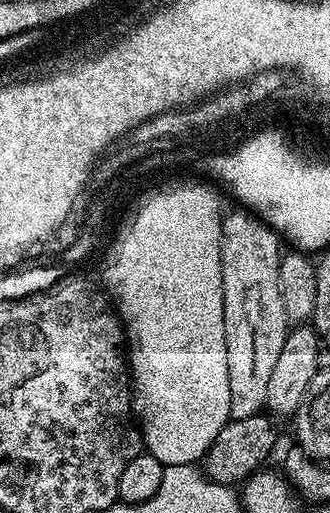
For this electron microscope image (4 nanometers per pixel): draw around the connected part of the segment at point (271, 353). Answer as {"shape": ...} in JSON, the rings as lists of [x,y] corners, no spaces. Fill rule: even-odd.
{"shape":[[[249,211],[241,212],[245,213],[226,212],[221,223],[223,327],[227,347],[227,383],[231,383],[229,416],[235,421],[254,417],[265,409],[267,383],[291,328],[279,283],[282,238],[260,216]]]}

